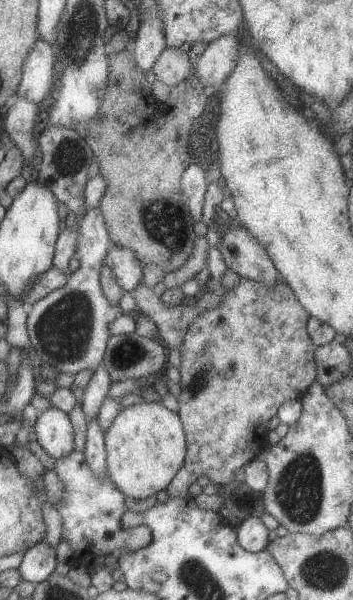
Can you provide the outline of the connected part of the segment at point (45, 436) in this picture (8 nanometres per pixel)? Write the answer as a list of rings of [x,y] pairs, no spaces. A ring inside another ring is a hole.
[[[51,406],[36,416],[36,441],[48,456],[56,460],[74,450],[74,431],[66,413]]]

